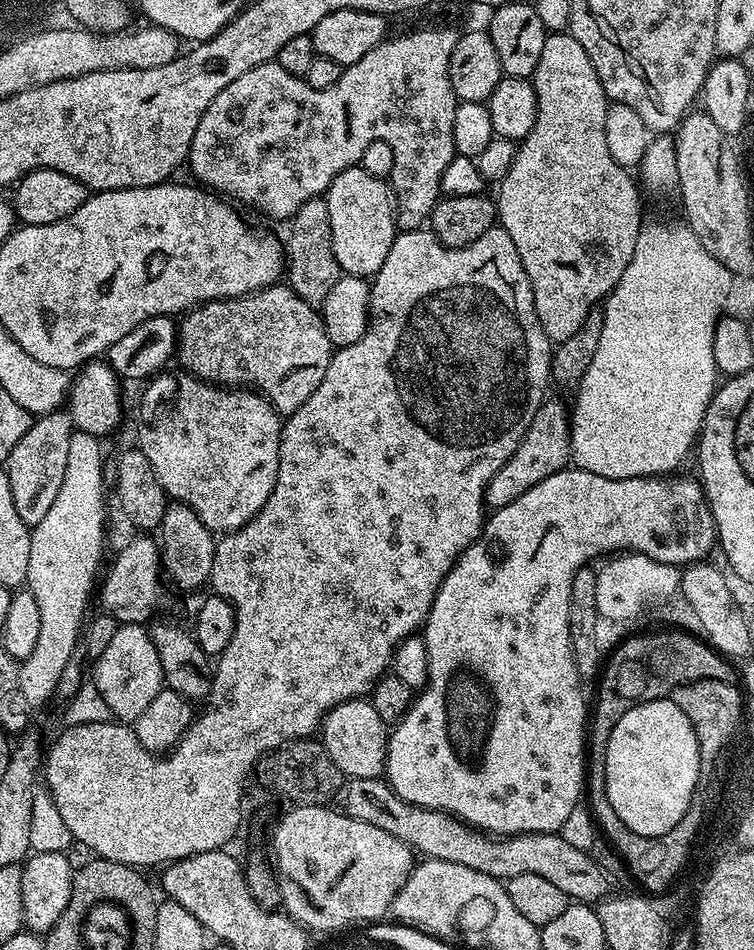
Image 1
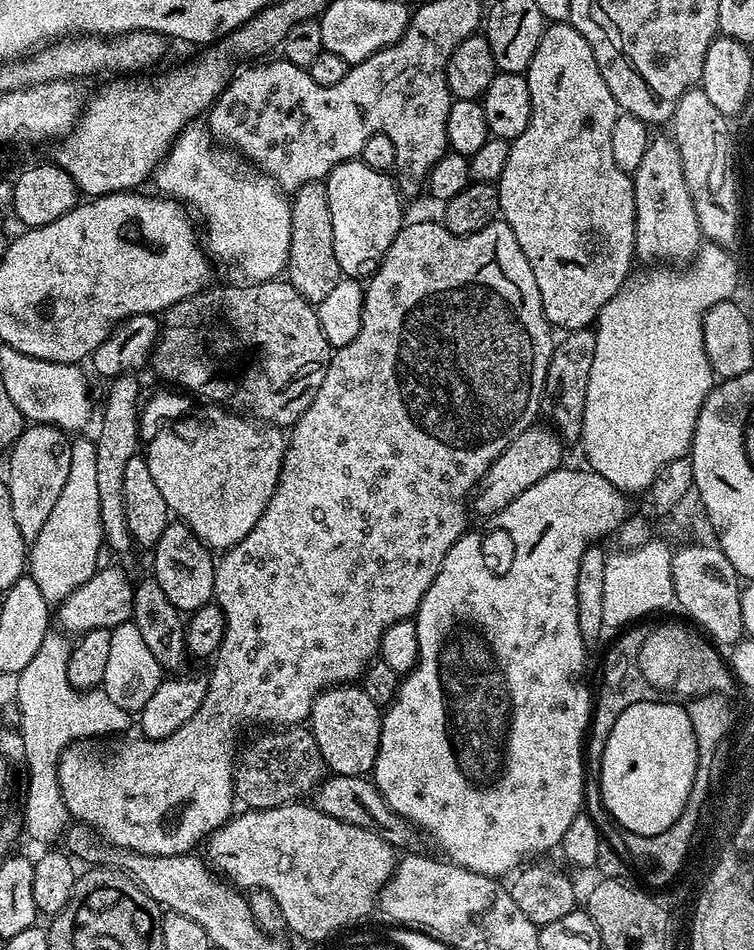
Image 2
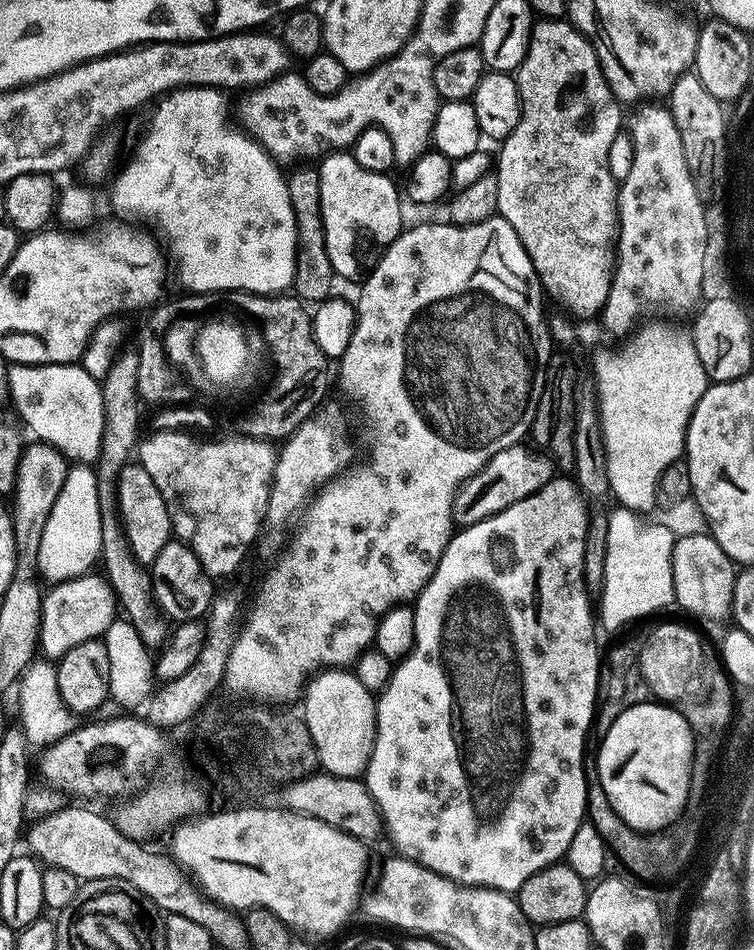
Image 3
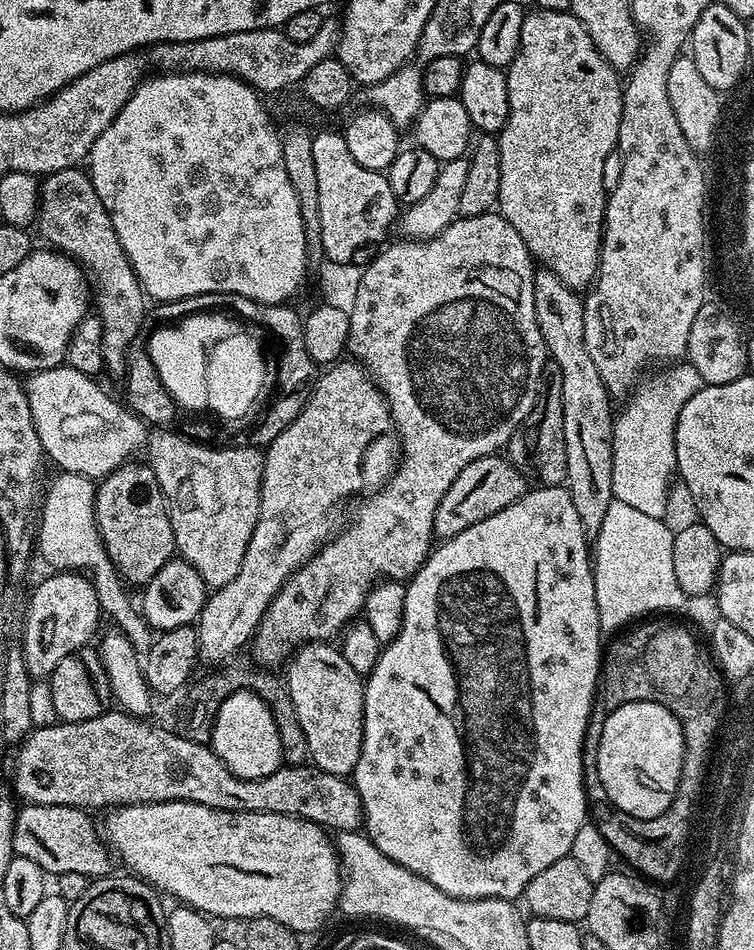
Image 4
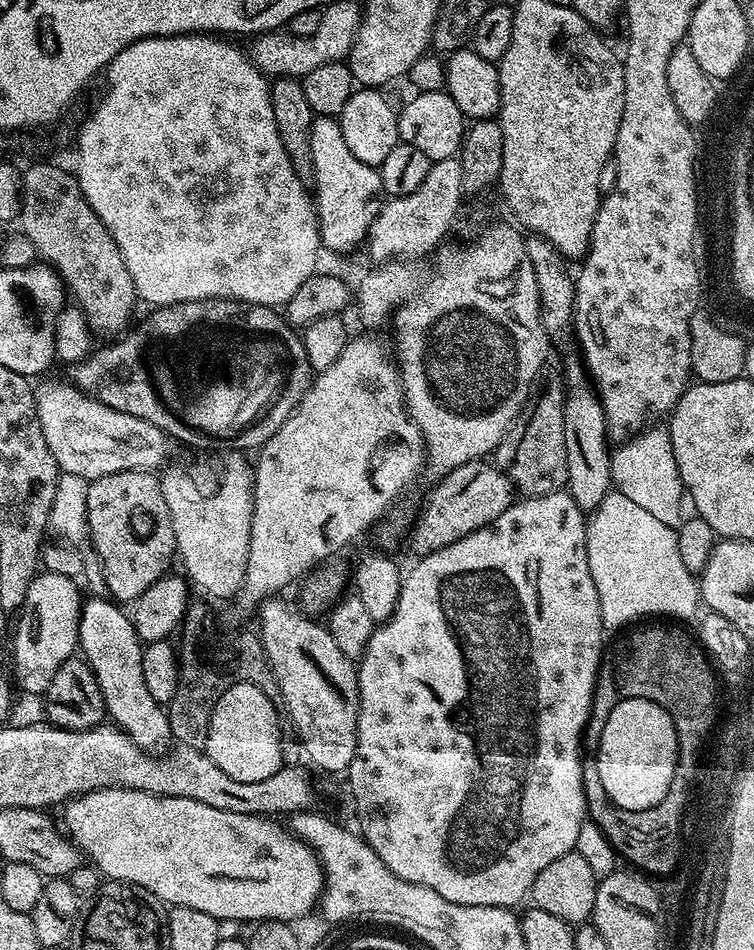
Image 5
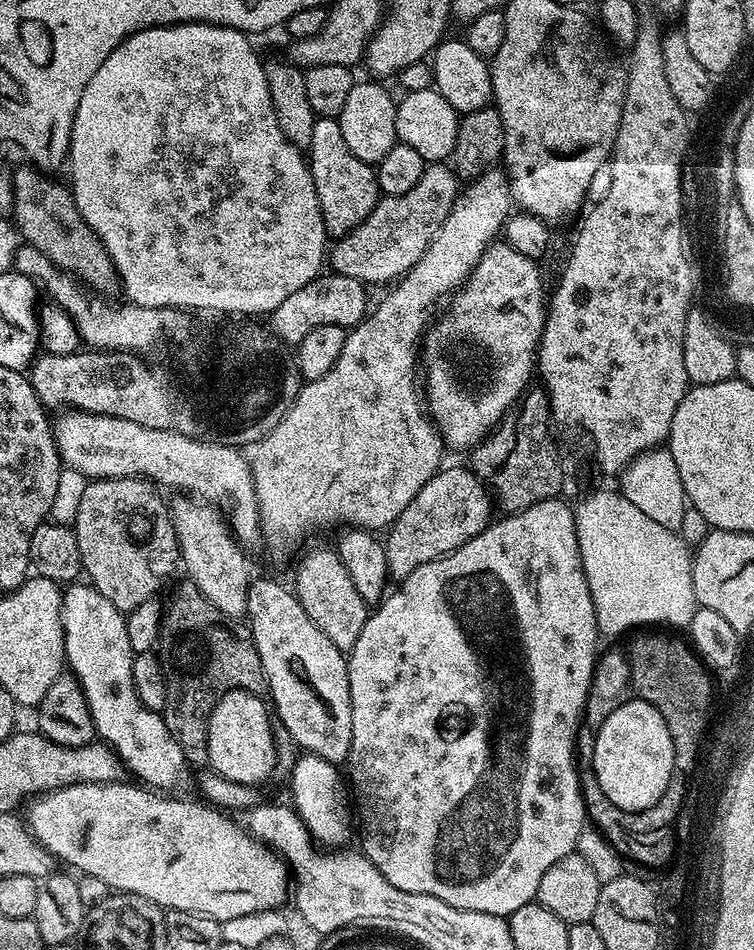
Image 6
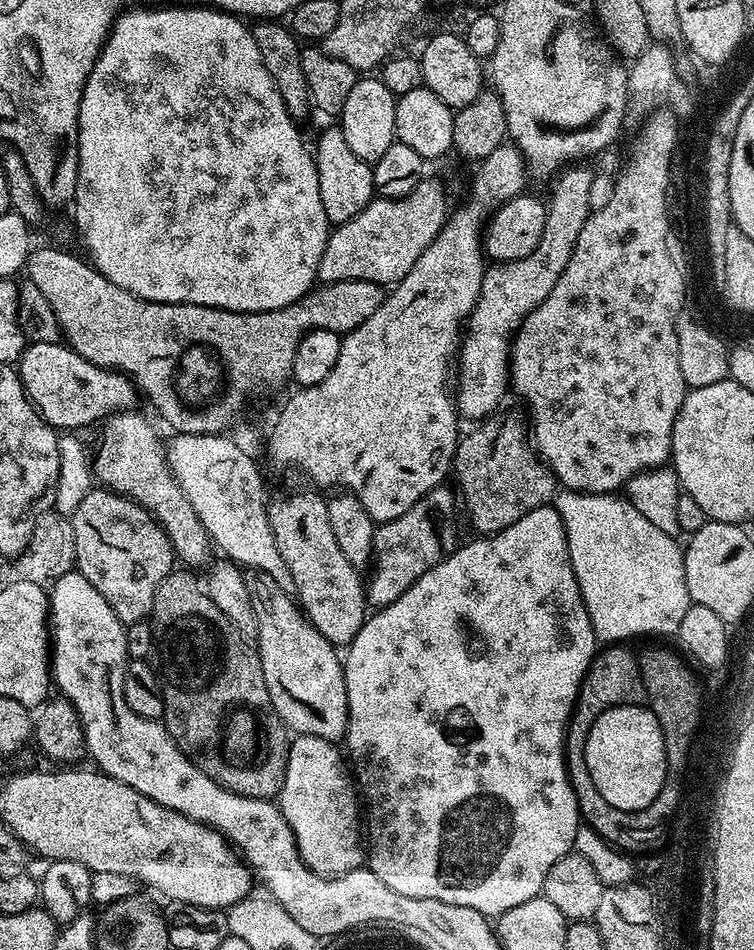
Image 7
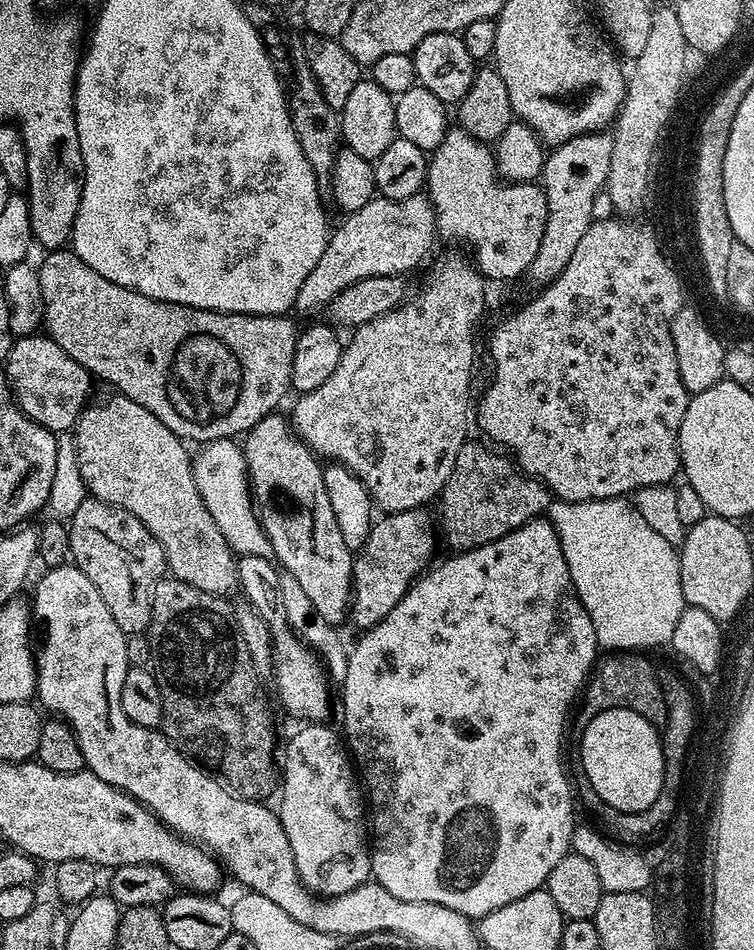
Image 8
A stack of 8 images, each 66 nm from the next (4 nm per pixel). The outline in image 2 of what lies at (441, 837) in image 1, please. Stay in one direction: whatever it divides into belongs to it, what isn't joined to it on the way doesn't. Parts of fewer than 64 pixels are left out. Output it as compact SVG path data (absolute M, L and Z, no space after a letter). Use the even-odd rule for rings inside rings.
M329 775L314 793L314 807L322 814L330 814L330 818L338 818L338 822L376 832L397 850L404 850L407 844L414 843L418 837L417 829L389 806L386 798L382 798L377 790L375 780L368 776Z

